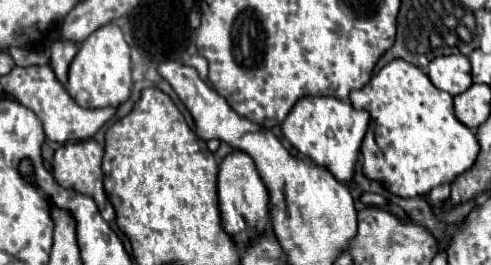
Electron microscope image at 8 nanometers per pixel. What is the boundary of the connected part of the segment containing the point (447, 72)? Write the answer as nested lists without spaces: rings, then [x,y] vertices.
[[[464,55],[438,57],[428,65],[428,77],[438,89],[456,97],[472,85],[470,61]]]

